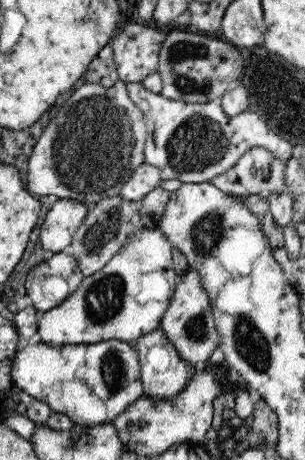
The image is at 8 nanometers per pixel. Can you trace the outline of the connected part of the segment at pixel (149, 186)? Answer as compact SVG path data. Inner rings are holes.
M146 162L142 163L127 180L120 195L124 200L142 200L154 188L161 184L160 169Z

